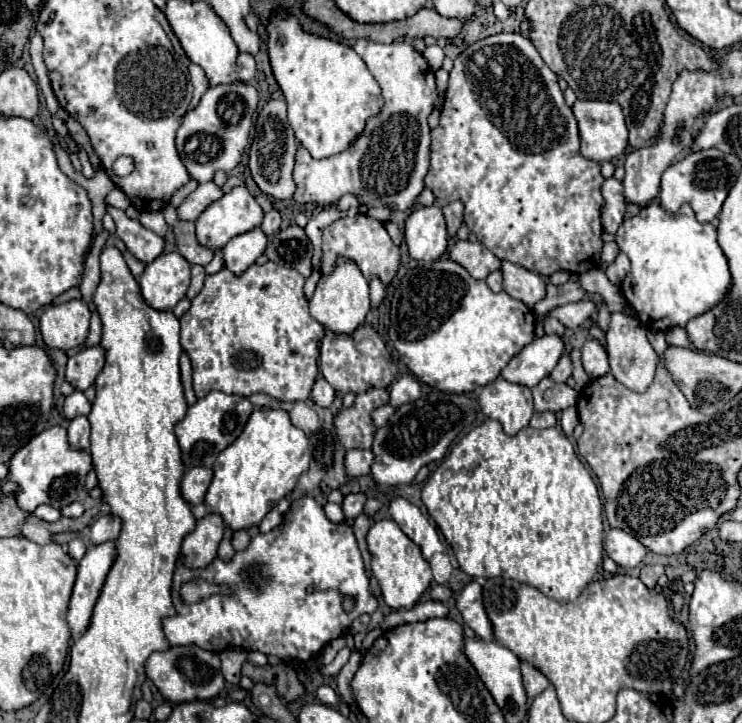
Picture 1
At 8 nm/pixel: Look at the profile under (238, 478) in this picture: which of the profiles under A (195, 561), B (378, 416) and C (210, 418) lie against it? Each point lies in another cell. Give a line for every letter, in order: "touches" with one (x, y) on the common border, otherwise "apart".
A: touches (219, 516)
B: apart
C: touches (234, 440)

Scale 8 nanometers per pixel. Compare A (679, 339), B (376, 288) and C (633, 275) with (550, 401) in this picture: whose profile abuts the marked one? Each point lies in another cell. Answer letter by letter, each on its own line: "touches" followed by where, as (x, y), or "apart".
A: apart
B: apart
C: apart

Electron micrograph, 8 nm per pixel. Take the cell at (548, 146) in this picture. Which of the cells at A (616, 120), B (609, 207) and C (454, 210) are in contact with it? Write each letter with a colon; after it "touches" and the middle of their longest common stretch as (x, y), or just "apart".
A: touches (580, 140)
B: touches (603, 205)
C: touches (461, 202)

